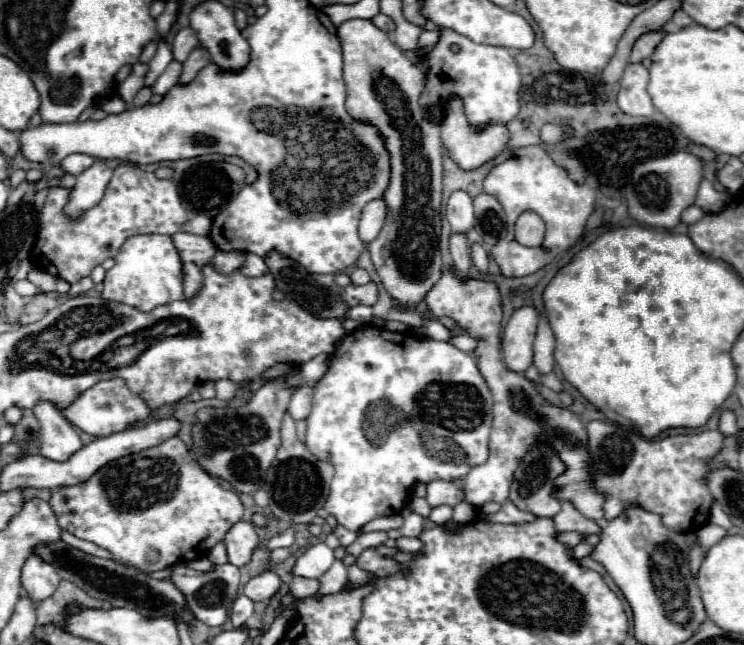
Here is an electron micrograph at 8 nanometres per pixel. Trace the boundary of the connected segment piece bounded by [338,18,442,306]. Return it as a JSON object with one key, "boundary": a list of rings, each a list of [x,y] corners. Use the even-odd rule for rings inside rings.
{"boundary":[[[346,20],[338,26],[338,38],[344,50],[344,82],[348,90],[346,108],[348,114],[358,122],[368,122],[380,130],[384,148],[390,154],[390,184],[384,192],[388,216],[382,232],[366,248],[372,256],[374,268],[388,294],[404,304],[416,306],[422,302],[426,292],[438,282],[442,274],[442,254],[438,248],[440,238],[440,200],[442,200],[442,138],[440,122],[424,118],[424,106],[420,106],[420,90],[424,90],[424,74],[404,56],[404,52],[388,38],[386,32],[378,30],[370,20]]]}

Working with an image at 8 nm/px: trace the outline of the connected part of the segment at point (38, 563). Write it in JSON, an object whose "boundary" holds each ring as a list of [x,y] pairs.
{"boundary":[[[32,554],[24,562],[22,588],[34,602],[52,596],[58,588],[58,582],[60,576],[56,574],[56,570],[52,570],[52,566],[48,566],[48,562],[44,562],[42,558],[36,558],[36,554]]]}

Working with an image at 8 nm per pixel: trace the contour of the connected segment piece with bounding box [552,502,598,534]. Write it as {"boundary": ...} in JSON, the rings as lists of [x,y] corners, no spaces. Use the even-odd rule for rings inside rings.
{"boundary":[[[562,502],[562,510],[552,518],[556,530],[574,530],[580,534],[596,534],[598,526],[592,520],[586,520],[570,502]]]}

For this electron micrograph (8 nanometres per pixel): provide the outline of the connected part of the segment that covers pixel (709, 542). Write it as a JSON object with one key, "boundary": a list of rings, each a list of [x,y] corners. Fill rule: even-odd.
{"boundary":[[[708,522],[708,524],[704,524],[704,526],[696,532],[696,536],[698,536],[698,540],[700,540],[702,546],[710,548],[710,546],[714,546],[716,542],[720,542],[720,540],[726,536],[726,530],[720,528],[720,526],[716,526],[716,524],[712,524],[712,522]]]}

